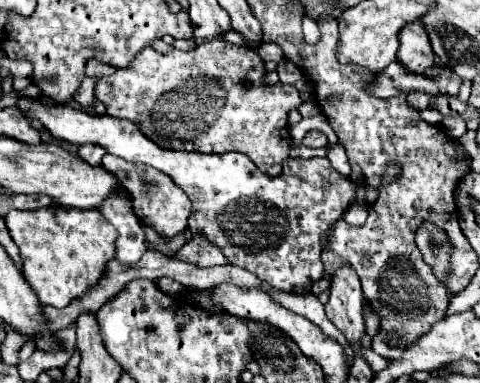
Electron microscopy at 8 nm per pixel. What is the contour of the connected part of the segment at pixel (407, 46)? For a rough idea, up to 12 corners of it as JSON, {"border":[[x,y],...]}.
{"border":[[422,20],[402,28],[398,62],[416,74],[436,64]]}

